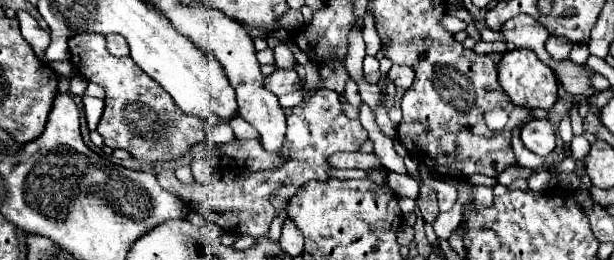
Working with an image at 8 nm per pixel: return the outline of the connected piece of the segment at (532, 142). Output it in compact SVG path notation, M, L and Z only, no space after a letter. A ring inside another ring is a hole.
M548 119L528 121L522 127L520 137L522 137L524 147L530 149L532 153L540 155L540 157L546 157L556 147L556 133L554 133L554 129L552 129L552 125L550 125Z

